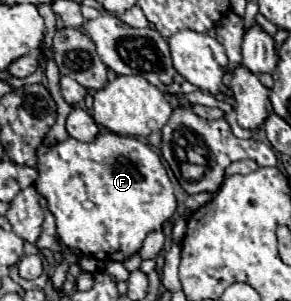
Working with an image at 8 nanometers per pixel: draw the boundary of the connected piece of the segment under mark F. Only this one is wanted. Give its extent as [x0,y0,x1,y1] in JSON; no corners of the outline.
[34,132,176,262]

